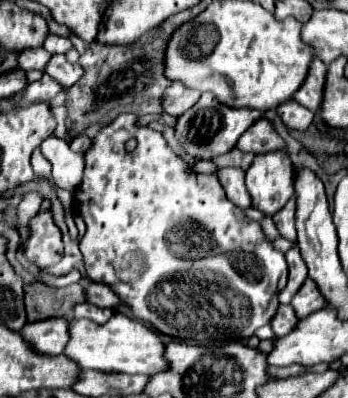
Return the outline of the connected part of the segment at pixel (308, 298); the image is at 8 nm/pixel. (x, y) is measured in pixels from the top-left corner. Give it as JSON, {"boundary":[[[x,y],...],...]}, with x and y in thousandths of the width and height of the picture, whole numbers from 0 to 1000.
{"boundary":[[[888,698],[871,709],[859,734],[836,754],[836,774],[848,779],[853,799],[882,799],[894,784],[922,779],[934,769],[940,769],[940,759],[928,759],[928,744],[917,744],[905,709],[894,709]]]}

